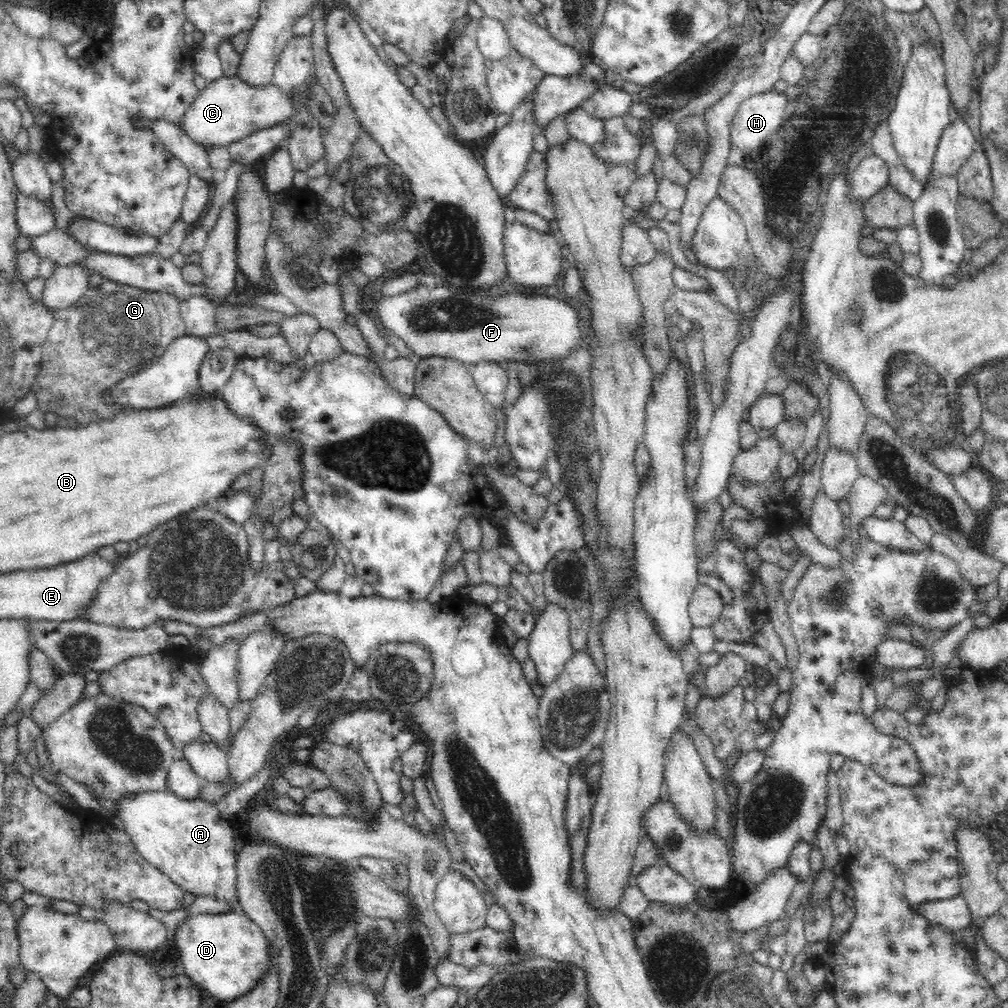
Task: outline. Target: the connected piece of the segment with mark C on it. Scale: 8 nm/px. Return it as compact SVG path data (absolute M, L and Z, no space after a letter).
M222 75L210 81L200 91L180 120L180 127L190 139L202 146L228 146L256 130L270 128L275 124L284 124L298 112L298 104L272 82L264 88L256 88L236 76Z

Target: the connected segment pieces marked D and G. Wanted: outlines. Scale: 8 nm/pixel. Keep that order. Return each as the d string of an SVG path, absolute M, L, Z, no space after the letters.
M202 914L190 915L180 924L176 931L176 949L179 949L180 960L184 964L185 973L198 987L208 992L214 1000L226 1000L230 1003L242 997L259 984L270 968L270 943L264 932L246 915L234 914Z
M108 279L102 280L99 286L91 287L72 306L53 311L53 317L46 344L41 347L40 370L34 378L36 384L30 387L30 392L38 399L38 410L56 413L68 421L73 418L79 425L112 418L117 412L130 410L130 407L123 408L122 405L106 405L102 402L102 392L146 368L151 361L164 354L172 341L187 334L176 294L142 290Z

